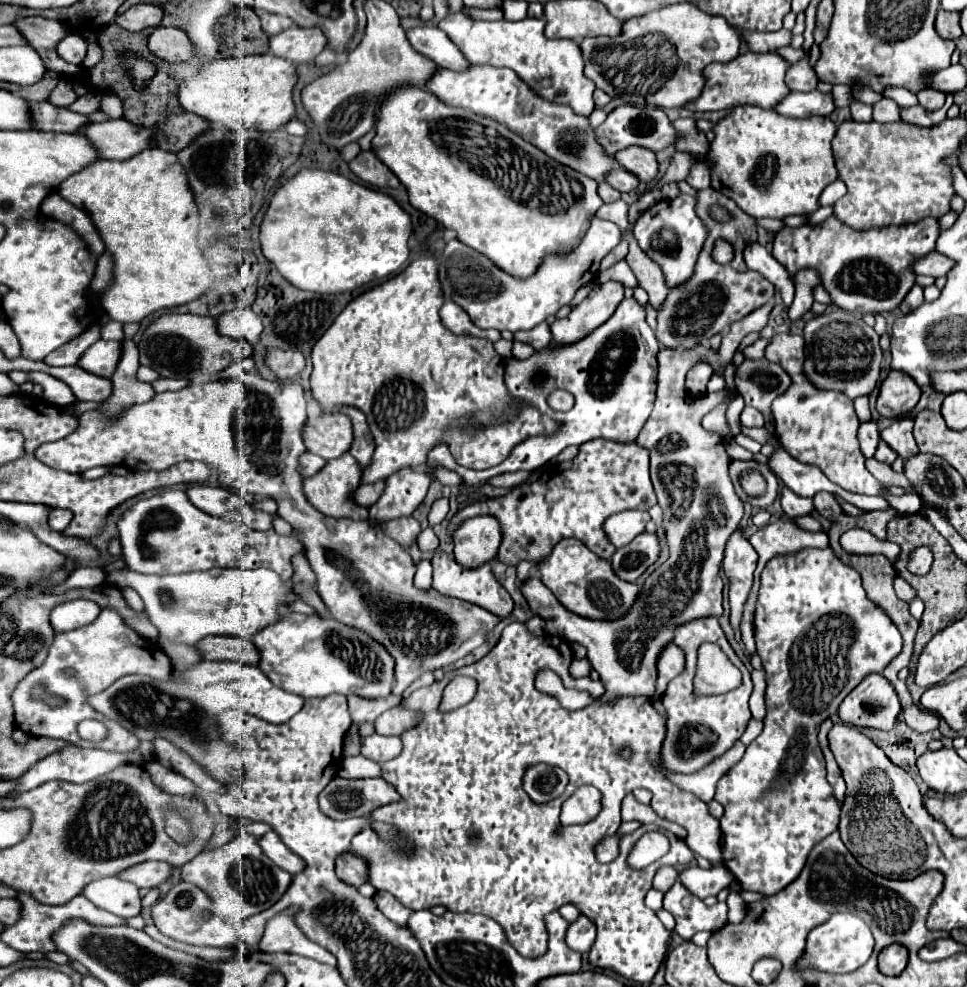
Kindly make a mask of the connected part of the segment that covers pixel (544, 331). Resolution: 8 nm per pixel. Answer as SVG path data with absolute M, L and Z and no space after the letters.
M539 323L539 327L533 327L531 331L517 331L517 333L513 333L513 339L521 341L521 343L529 343L535 351L541 351L551 341L549 325L547 323Z

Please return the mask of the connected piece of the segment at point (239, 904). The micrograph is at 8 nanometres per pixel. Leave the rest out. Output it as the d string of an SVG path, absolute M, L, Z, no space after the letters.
M241 833L233 841L213 851L203 851L195 859L183 865L183 881L189 881L203 889L203 893L213 901L223 919L231 923L245 921L279 901L291 883L291 875L279 869L257 845L257 837Z

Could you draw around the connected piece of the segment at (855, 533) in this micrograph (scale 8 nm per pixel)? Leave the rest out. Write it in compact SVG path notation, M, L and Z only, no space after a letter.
M863 529L845 531L841 535L841 547L847 553L883 553L891 561L895 561L895 557L899 555L899 547L895 547L895 543L881 541L875 535L871 535L869 531L863 531Z

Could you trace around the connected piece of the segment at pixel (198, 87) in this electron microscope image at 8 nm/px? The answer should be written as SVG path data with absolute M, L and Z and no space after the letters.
M271 53L213 59L205 63L197 75L181 83L179 103L183 109L211 123L223 123L233 131L275 131L281 129L295 113L291 97L295 83L295 65Z

